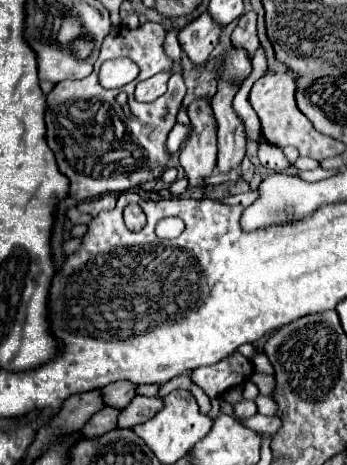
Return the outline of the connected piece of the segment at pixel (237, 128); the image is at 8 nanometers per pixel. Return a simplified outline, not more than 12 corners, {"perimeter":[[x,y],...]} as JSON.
{"perimeter":[[226,82],[212,98],[218,122],[218,172],[244,158],[244,126],[232,110]]}

